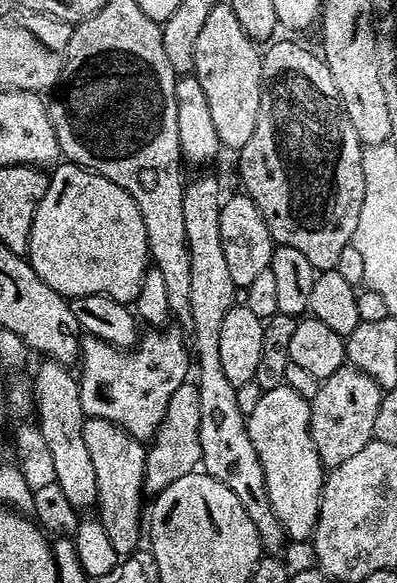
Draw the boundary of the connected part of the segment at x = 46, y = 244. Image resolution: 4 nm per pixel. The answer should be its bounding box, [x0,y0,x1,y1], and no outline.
[26,161,150,304]

